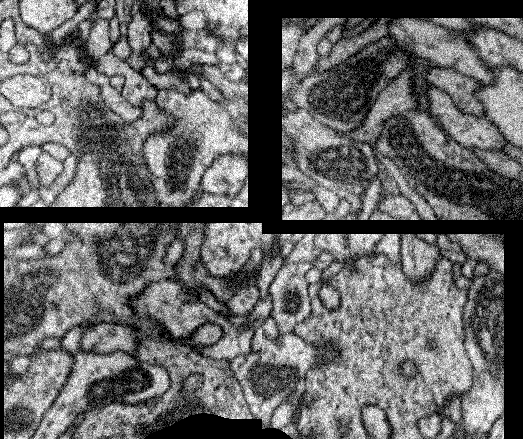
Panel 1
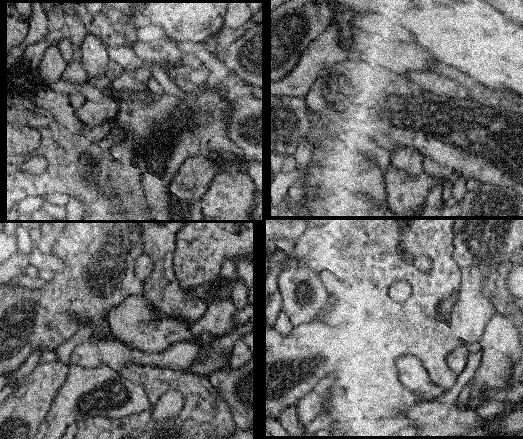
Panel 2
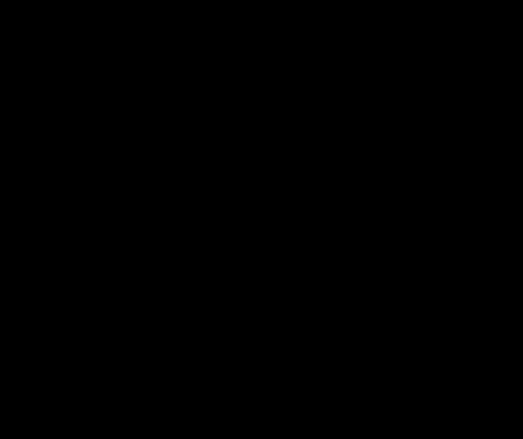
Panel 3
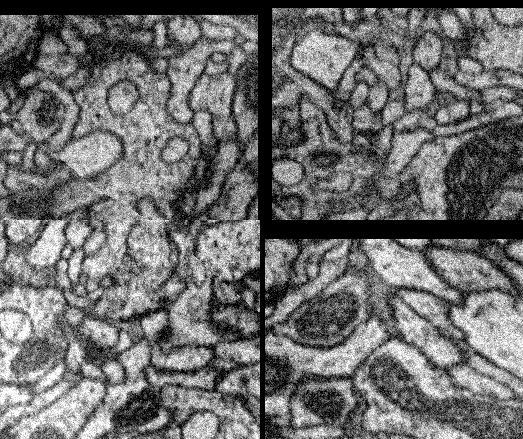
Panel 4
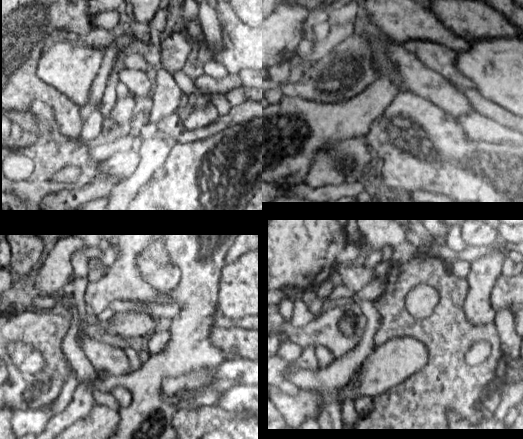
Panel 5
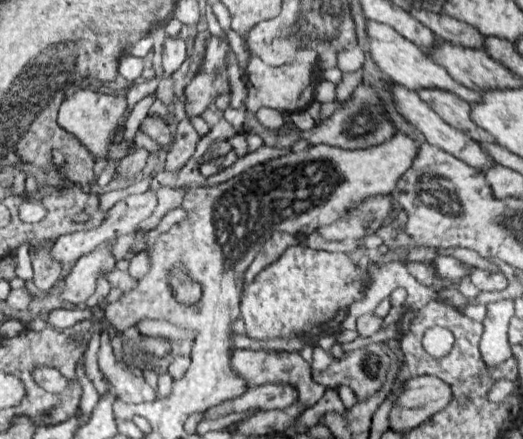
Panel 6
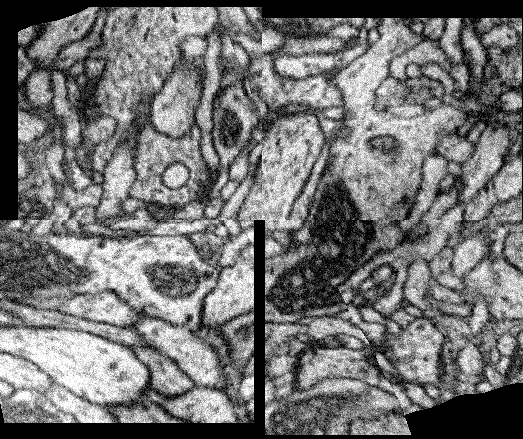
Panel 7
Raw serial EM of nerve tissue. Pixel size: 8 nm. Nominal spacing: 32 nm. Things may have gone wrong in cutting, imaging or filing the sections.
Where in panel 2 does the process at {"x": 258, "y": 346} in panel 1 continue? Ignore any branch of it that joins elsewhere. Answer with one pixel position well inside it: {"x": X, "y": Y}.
{"x": 241, "y": 353}

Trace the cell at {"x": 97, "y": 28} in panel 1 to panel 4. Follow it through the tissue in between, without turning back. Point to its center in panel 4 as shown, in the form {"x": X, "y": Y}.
{"x": 379, "y": 94}

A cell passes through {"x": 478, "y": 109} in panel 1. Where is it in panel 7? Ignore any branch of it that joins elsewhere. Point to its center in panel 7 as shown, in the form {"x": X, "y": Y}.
{"x": 164, "y": 376}

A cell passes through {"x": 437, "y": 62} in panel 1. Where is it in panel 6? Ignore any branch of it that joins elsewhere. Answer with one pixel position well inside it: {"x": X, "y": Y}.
{"x": 405, "y": 64}

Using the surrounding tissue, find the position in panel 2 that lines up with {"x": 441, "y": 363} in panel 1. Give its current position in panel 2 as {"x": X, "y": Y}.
{"x": 430, "y": 277}

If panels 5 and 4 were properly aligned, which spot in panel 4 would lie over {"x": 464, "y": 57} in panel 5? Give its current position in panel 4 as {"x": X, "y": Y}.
{"x": 451, "y": 305}

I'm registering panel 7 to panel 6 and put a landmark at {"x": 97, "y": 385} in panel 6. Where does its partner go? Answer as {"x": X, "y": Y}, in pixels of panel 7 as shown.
{"x": 461, "y": 45}

